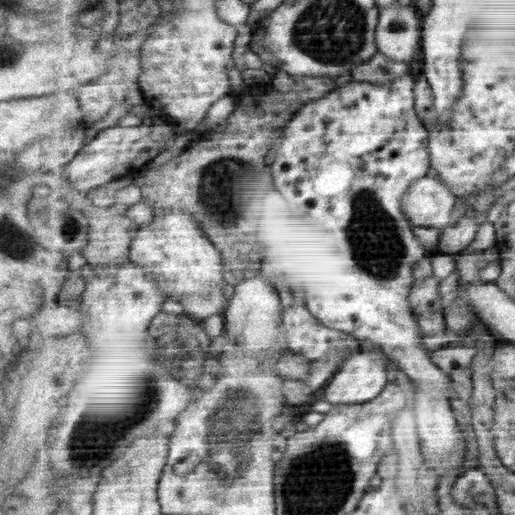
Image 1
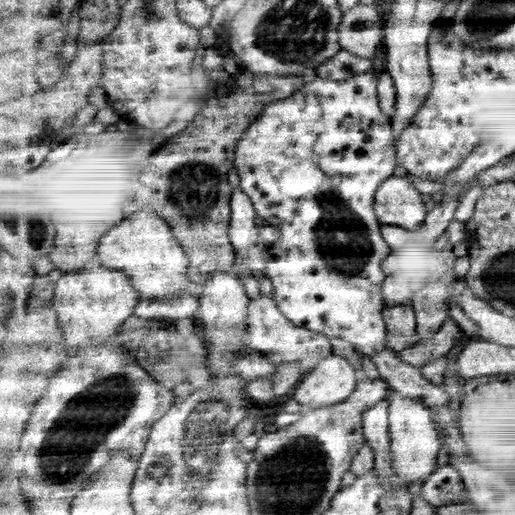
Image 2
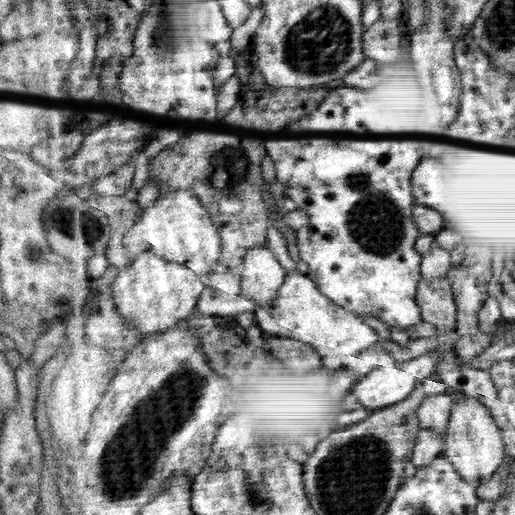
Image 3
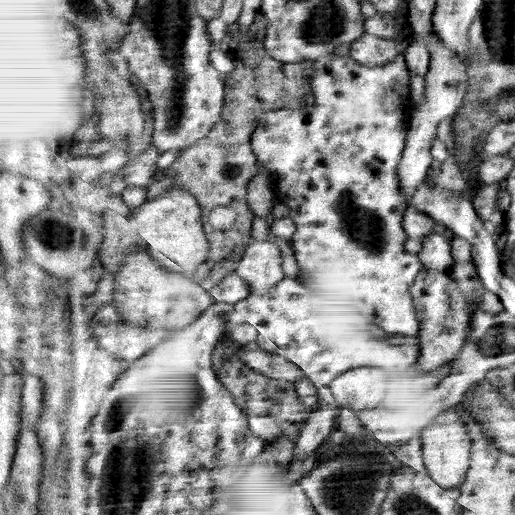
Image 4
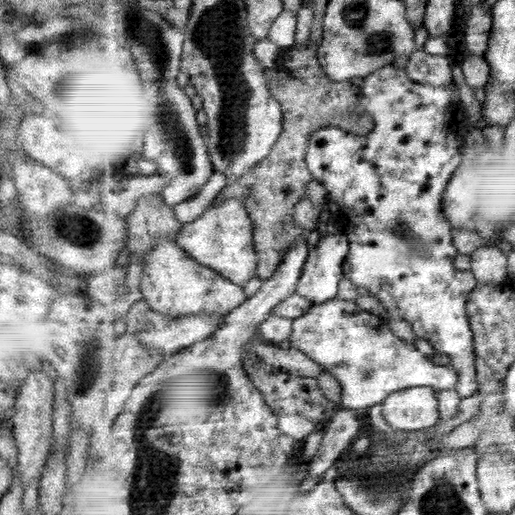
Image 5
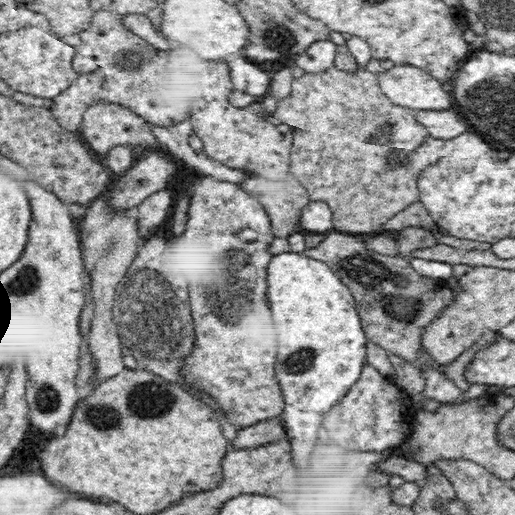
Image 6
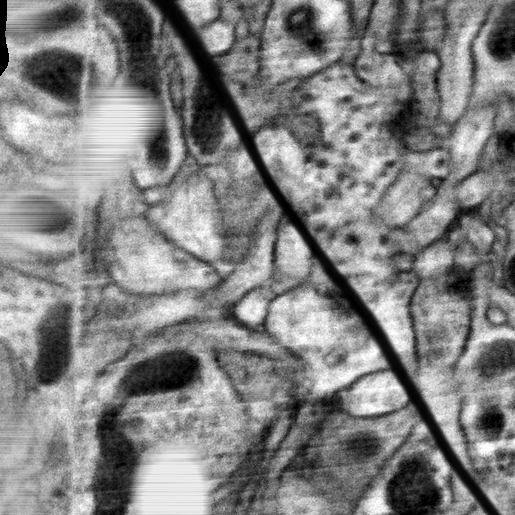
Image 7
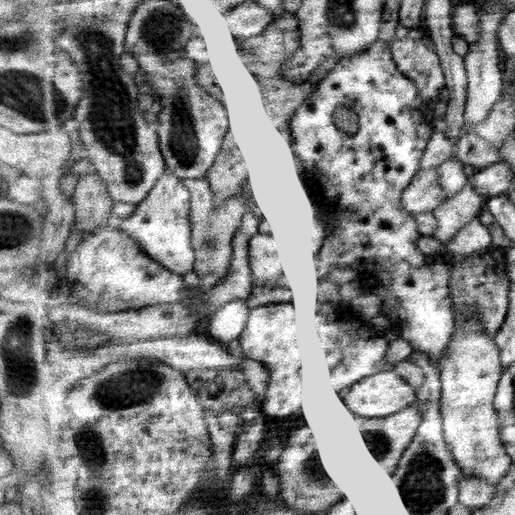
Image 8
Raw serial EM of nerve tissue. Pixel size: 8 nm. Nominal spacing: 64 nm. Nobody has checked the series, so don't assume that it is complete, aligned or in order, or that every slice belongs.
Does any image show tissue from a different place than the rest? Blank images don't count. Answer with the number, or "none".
6

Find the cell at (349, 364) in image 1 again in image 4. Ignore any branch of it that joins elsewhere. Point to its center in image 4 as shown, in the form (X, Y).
(364, 388)

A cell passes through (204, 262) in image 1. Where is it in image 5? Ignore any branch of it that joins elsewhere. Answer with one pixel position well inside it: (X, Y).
(223, 239)

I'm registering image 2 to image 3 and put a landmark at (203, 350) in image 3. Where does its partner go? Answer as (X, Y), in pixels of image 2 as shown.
(143, 352)

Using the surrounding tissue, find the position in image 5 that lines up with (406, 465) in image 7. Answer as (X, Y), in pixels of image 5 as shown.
(436, 480)

